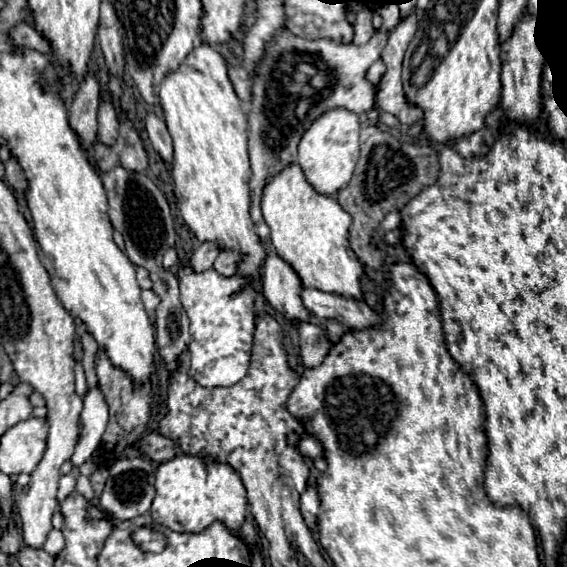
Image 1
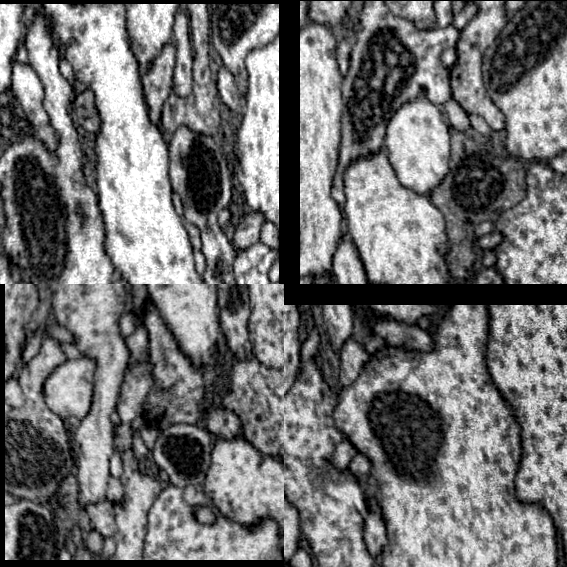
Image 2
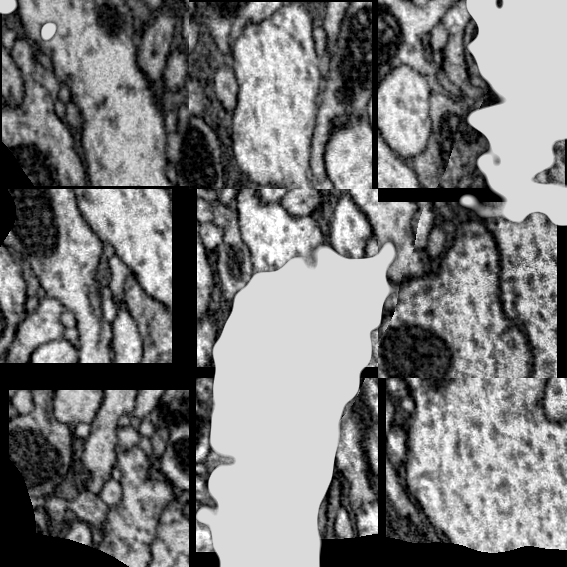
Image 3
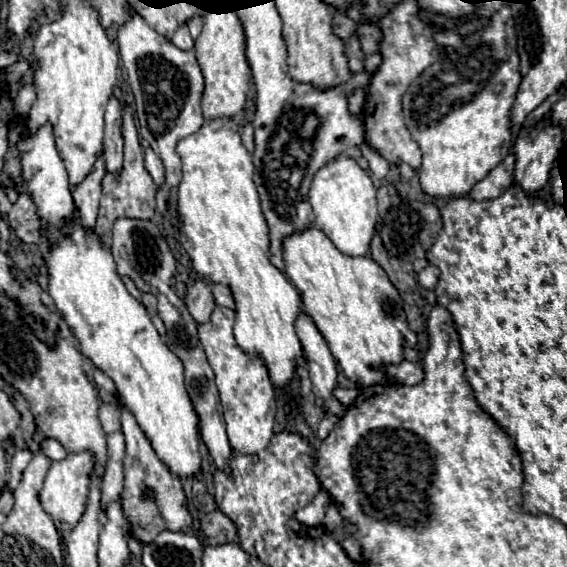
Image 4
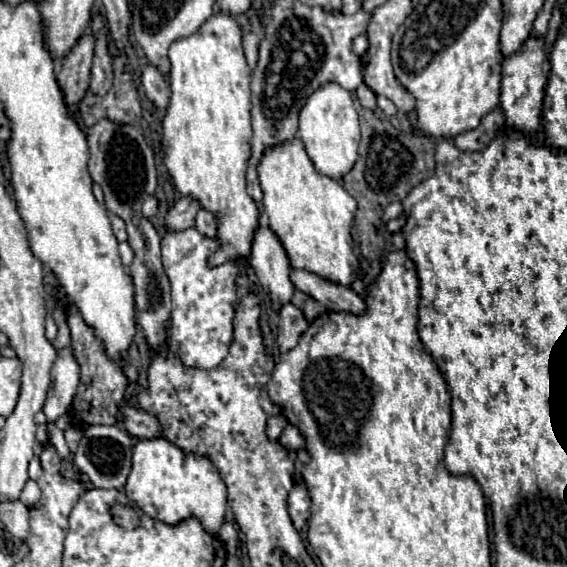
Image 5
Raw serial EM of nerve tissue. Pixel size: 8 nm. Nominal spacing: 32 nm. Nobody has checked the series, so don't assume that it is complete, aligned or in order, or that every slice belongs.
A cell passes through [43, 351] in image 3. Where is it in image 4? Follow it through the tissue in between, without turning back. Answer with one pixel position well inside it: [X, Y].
[64, 495]

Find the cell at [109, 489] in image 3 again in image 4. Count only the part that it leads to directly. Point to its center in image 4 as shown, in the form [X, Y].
[114, 542]

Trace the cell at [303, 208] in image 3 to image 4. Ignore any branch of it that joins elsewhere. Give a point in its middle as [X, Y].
[223, 294]

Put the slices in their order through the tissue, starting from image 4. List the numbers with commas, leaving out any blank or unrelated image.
4, 2, 5, 1, 3

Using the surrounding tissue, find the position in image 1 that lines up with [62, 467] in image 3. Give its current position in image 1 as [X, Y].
[1, 520]

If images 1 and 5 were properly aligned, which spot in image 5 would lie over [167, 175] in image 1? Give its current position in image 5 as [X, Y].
[156, 124]

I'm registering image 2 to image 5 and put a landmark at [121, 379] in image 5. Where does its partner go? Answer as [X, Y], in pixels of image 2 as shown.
[201, 375]

